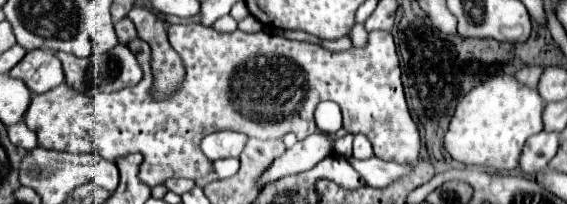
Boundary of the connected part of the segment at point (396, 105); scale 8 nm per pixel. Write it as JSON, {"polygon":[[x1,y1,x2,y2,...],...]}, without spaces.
{"polygon":[[180,23,168,27,168,41,174,51,182,57,186,67,186,79,180,91,168,101,152,101,152,73,150,73,150,45,142,39,132,39,128,47,140,61,144,77,138,85,116,91,116,93,98,93,92,103,82,93,72,91,68,85,58,85,42,95,34,95,24,123,38,135,38,145,54,151,68,153,100,153,104,159,114,161,130,153,142,153,144,161,140,163,140,181,148,187,156,187,172,177,198,179,212,173,212,161,200,153,200,141,214,131,234,129,248,133,248,115,260,115,258,127,264,127,264,111,290,111,286,119,286,131,294,131,298,141,306,139,316,131,314,109,320,101,334,101,340,105,344,117,344,129,348,133,362,133,370,139,374,155,382,161,396,163,416,163,420,153,420,133,416,123,408,113,404,99,404,88,400,79,400,61,396,55,394,39,388,31,368,33,368,43,364,47,350,47,342,53,332,53,320,45,308,41,292,41,286,37,268,35,264,31,244,33,240,29,232,33,218,33,212,27,198,23]]}

